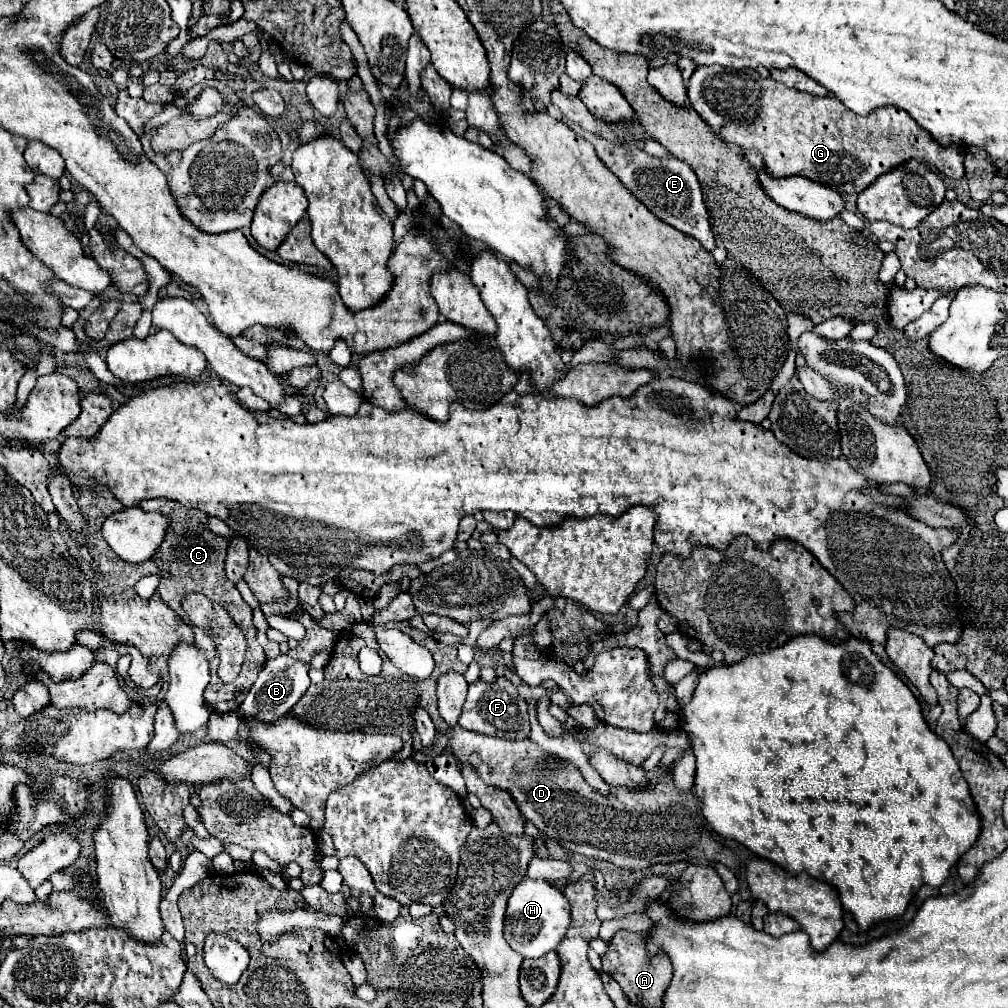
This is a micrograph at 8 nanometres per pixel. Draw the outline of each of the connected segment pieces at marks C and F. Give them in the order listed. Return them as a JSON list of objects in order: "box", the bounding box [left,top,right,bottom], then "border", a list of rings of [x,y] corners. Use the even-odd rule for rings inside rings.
[{"box":[138,498,256,654],"border":[[[156,498],[156,500],[144,500],[138,504],[144,512],[162,512],[164,516],[170,518],[172,522],[172,528],[168,530],[168,536],[164,540],[164,544],[160,546],[160,552],[158,552],[158,558],[162,562],[162,566],[172,574],[170,578],[166,580],[160,580],[158,586],[158,592],[162,600],[172,609],[184,622],[188,622],[188,616],[182,608],[182,600],[186,594],[190,592],[200,592],[204,596],[208,596],[214,604],[220,604],[228,614],[230,618],[244,630],[244,634],[248,636],[248,644],[250,644],[250,650],[254,654],[254,644],[256,644],[256,626],[252,622],[252,608],[242,600],[240,592],[236,590],[236,586],[226,578],[226,572],[224,572],[224,558],[226,558],[226,548],[228,548],[228,540],[222,538],[222,536],[216,536],[212,534],[208,528],[206,528],[206,514],[200,512],[200,510],[194,510],[194,508],[186,508],[182,506],[180,502],[172,502],[172,500],[164,500],[164,498]],[[190,518],[196,518],[196,534],[190,534],[186,526],[182,526],[184,520],[190,520]]]},{"box":[458,676,530,740],"border":[[[496,676],[494,682],[478,680],[468,686],[468,694],[466,694],[462,714],[458,718],[458,726],[462,726],[464,730],[486,732],[490,736],[500,736],[506,740],[524,740],[528,738],[528,732],[530,732],[528,704],[518,694],[516,686],[504,676]]]}]

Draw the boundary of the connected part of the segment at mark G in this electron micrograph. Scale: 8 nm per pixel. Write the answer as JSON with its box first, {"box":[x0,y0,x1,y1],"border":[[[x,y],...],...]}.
{"box":[688,66,964,194],"border":[[[698,66],[688,82],[692,108],[712,130],[742,150],[758,150],[772,176],[806,176],[840,194],[862,192],[878,176],[908,160],[934,166],[950,180],[964,178],[964,152],[956,146],[940,148],[928,132],[898,108],[878,108],[866,118],[856,116],[836,98],[818,98],[776,80],[760,80],[756,70],[728,70]]]}

